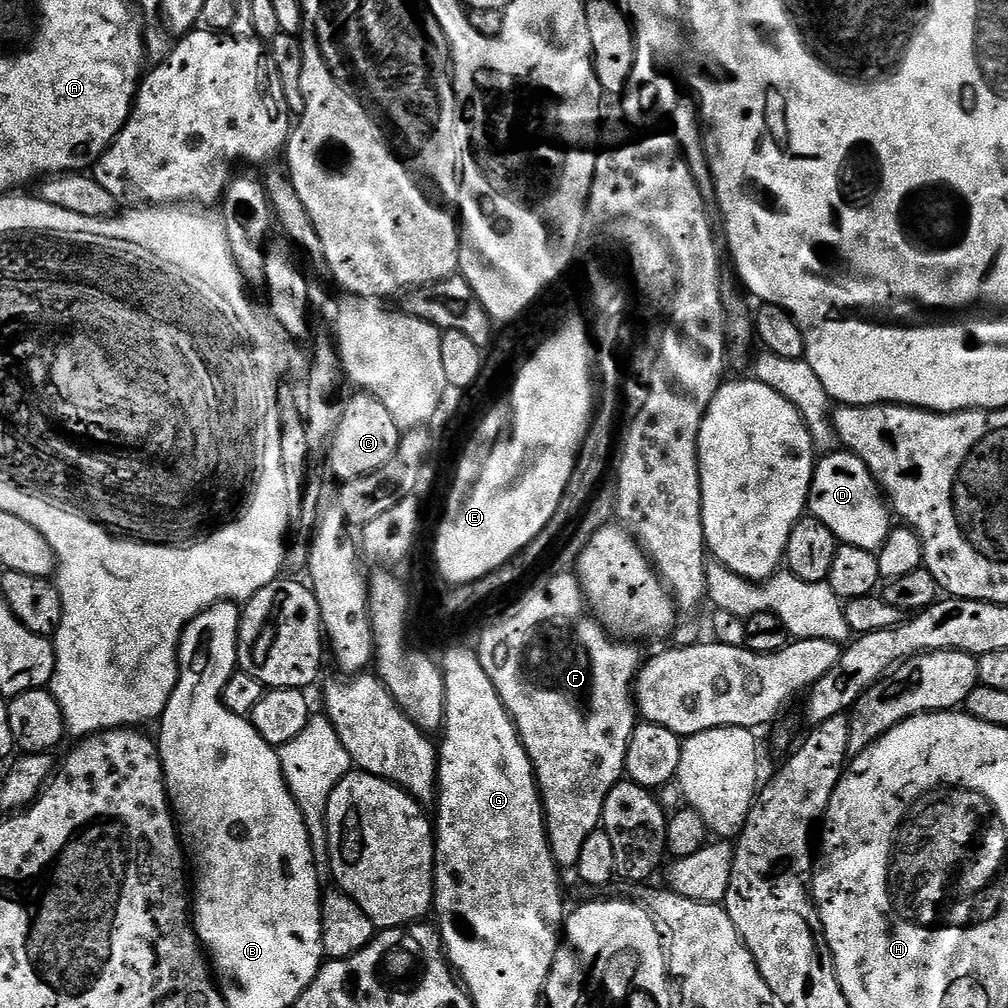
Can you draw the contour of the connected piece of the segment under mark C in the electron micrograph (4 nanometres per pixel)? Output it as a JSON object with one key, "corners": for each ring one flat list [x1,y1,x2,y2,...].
{"corners":[[355,394,349,399,347,398,344,405,344,413,336,436,333,438,331,452,326,456,327,467,332,467,332,472,337,476,337,481,361,480,362,477,368,476,371,472,376,472,379,468,384,468,393,458,400,448,400,437,402,430,394,422,394,418,390,414,390,410,386,410,386,406,382,406,382,402,378,402,378,398,367,394]]}

